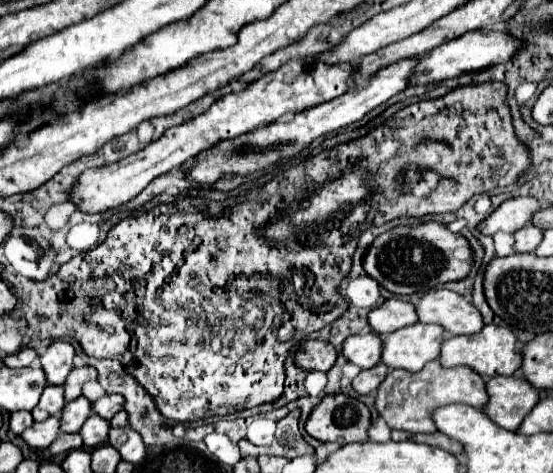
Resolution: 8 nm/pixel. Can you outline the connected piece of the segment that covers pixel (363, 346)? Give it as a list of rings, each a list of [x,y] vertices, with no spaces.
[[[369,331],[365,335],[351,335],[345,339],[343,343],[343,355],[355,363],[361,369],[371,369],[375,367],[381,359],[381,335],[377,335],[375,331]]]

